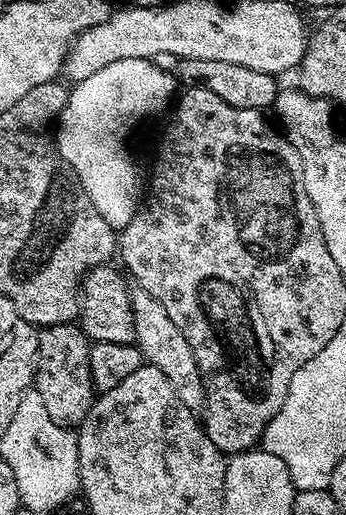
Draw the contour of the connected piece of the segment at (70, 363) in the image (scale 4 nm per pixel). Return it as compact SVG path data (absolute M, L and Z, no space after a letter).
M61 323L43 327L38 331L38 361L34 368L33 390L44 397L44 409L56 425L76 429L84 421L88 409L96 398L90 372L91 340L86 338L81 326Z

